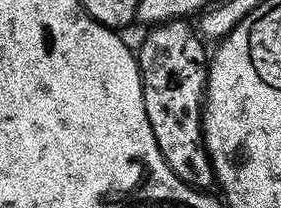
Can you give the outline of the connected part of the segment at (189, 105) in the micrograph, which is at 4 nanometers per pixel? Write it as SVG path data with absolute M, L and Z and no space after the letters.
M185 19L164 21L148 30L136 50L137 66L143 83L143 107L147 107L147 123L155 131L155 143L167 159L167 167L192 189L214 188L213 164L201 131L205 103L205 78L210 54L198 30Z

